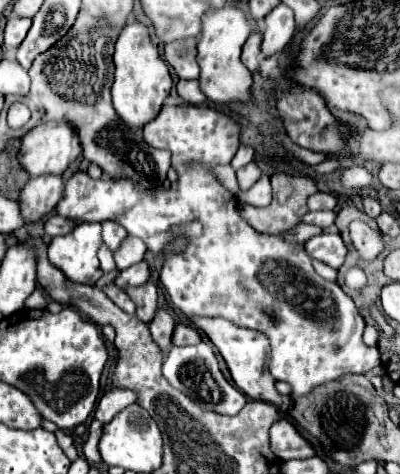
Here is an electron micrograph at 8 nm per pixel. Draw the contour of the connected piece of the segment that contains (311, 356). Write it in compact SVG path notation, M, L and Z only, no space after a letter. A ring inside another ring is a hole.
M180 105L162 109L184 109L184 111L160 111L150 123L144 125L144 139L150 147L172 151L172 167L178 173L178 181L168 190L142 190L132 185L130 179L92 179L88 173L74 173L66 183L66 197L56 205L56 215L70 221L116 221L128 235L140 237L146 247L156 255L162 247L178 233L188 235L190 245L184 253L168 255L160 271L160 281L166 287L172 303L186 315L200 317L226 317L228 321L262 331L270 339L270 375L276 381L284 381L292 387L294 397L308 395L312 389L326 381L334 381L348 373L368 373L372 367L380 365L380 353L376 347L366 347L362 341L362 331L366 327L360 311L356 309L352 297L348 297L336 281L322 279L314 267L310 255L300 245L290 245L282 235L264 235L252 229L244 219L240 219L236 197L220 185L212 169L216 165L228 165L240 147L240 127L234 119L224 113L212 111L208 107Z

